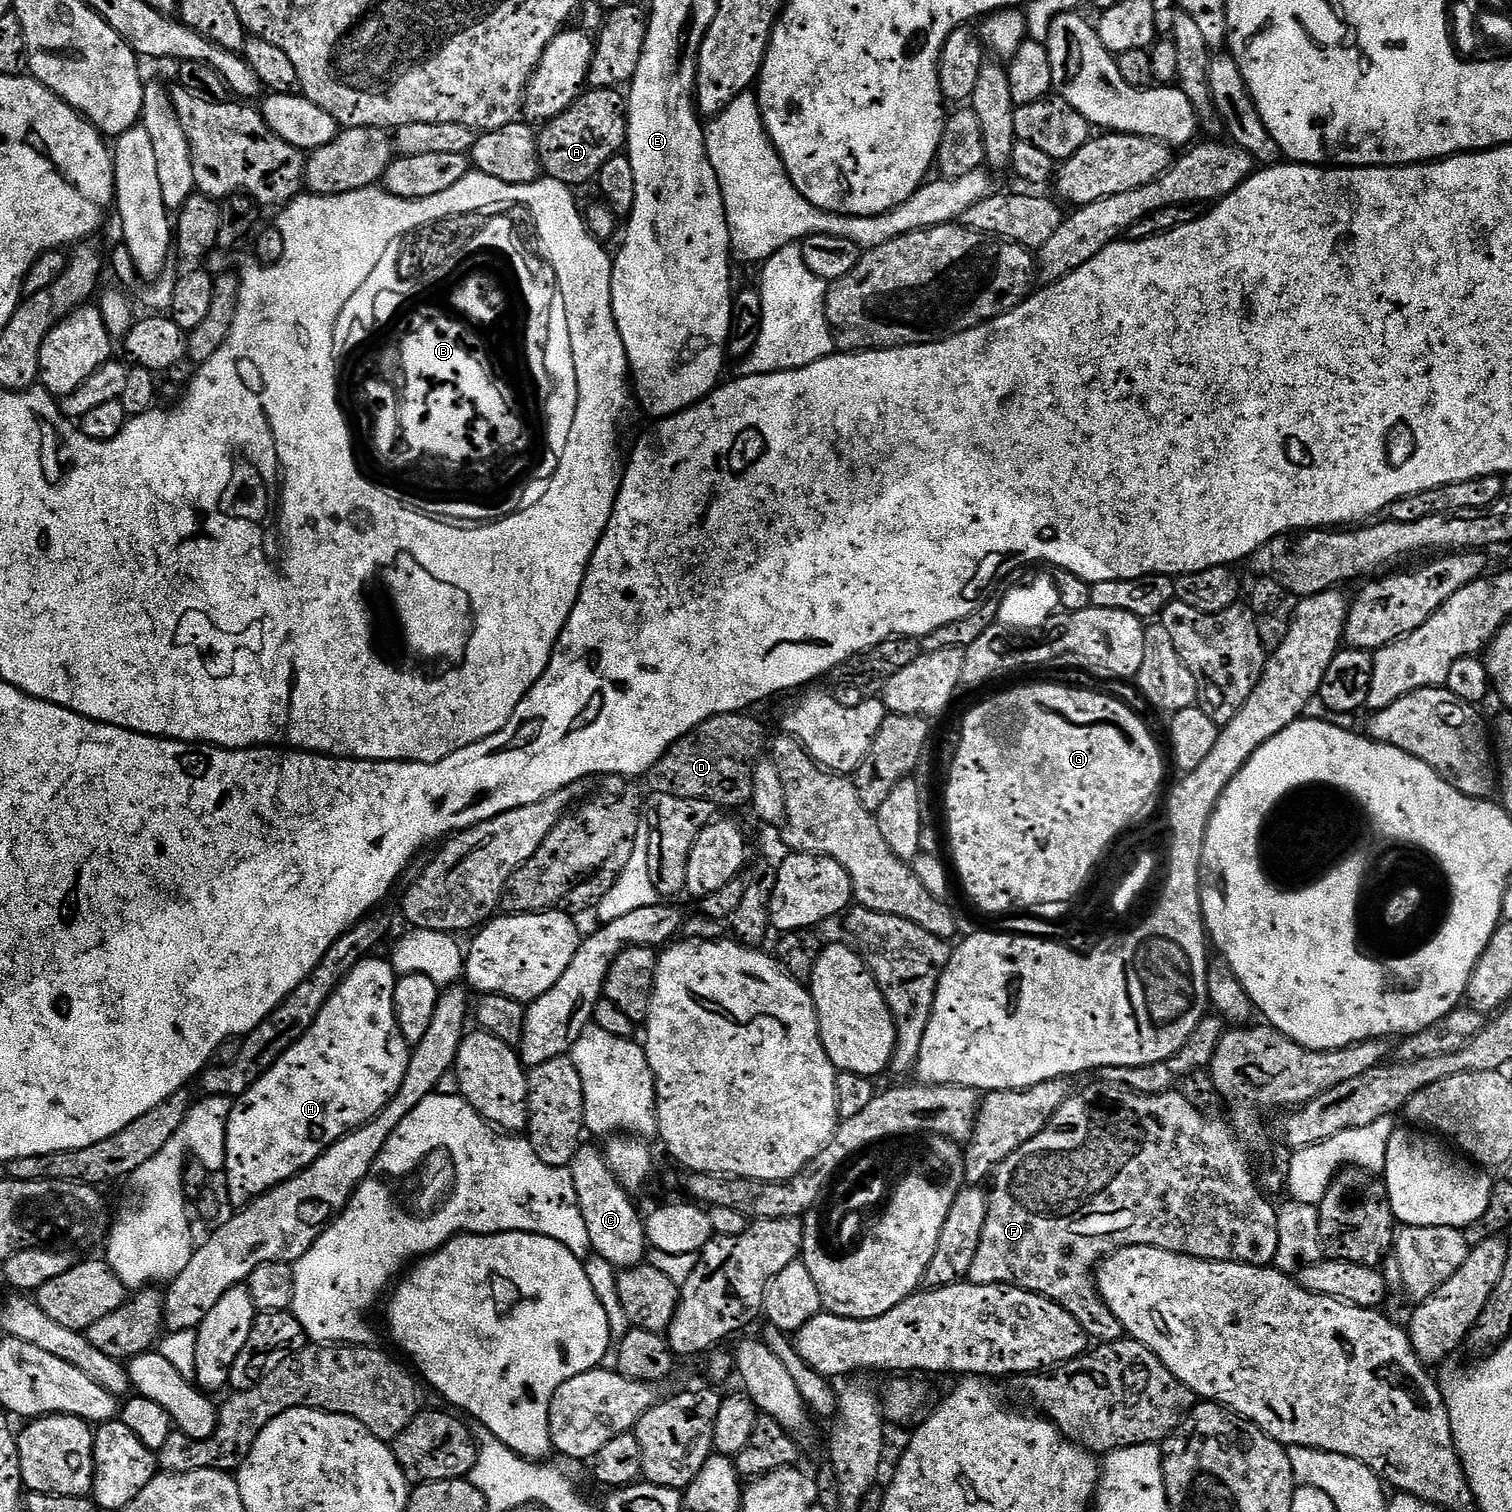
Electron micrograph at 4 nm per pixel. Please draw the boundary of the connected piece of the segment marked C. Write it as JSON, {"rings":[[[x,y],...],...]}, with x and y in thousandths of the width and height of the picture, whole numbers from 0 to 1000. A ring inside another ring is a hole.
{"rings":[[[387,756],[380,763],[377,774],[380,779],[380,790],[382,790],[382,798],[385,800],[385,806],[388,806],[388,816],[390,816],[391,827],[395,828],[401,835],[408,836],[408,839],[410,840],[424,835],[427,831],[426,807],[421,802],[420,798],[415,794],[417,794],[417,789],[411,784],[409,779],[403,774],[400,763],[397,760],[396,762],[393,757]]]}

